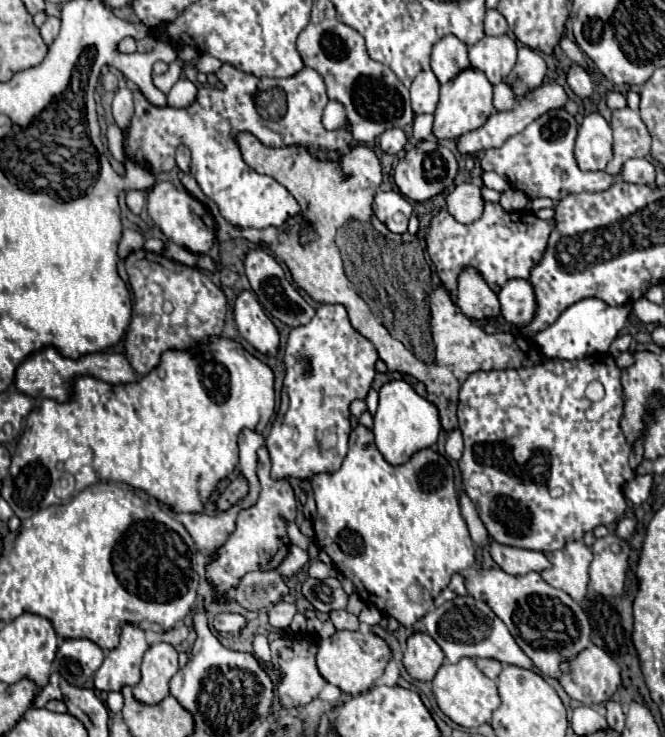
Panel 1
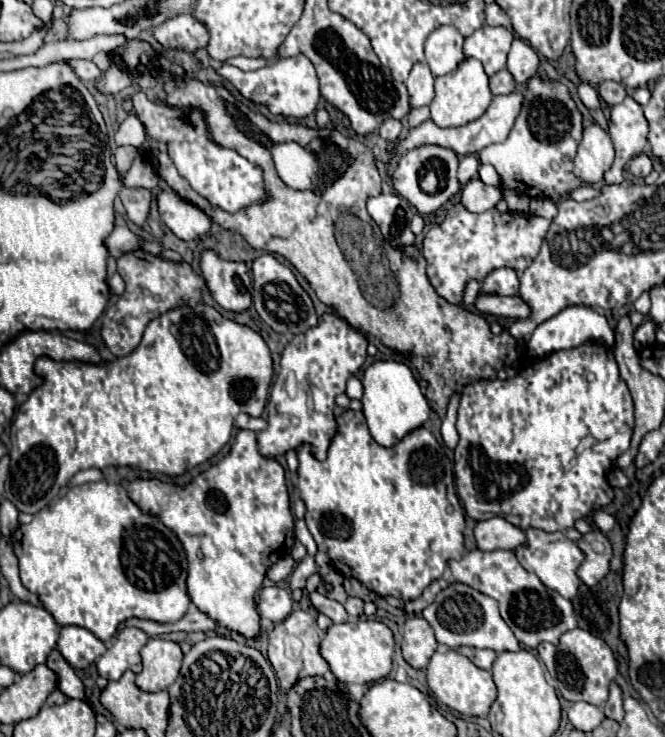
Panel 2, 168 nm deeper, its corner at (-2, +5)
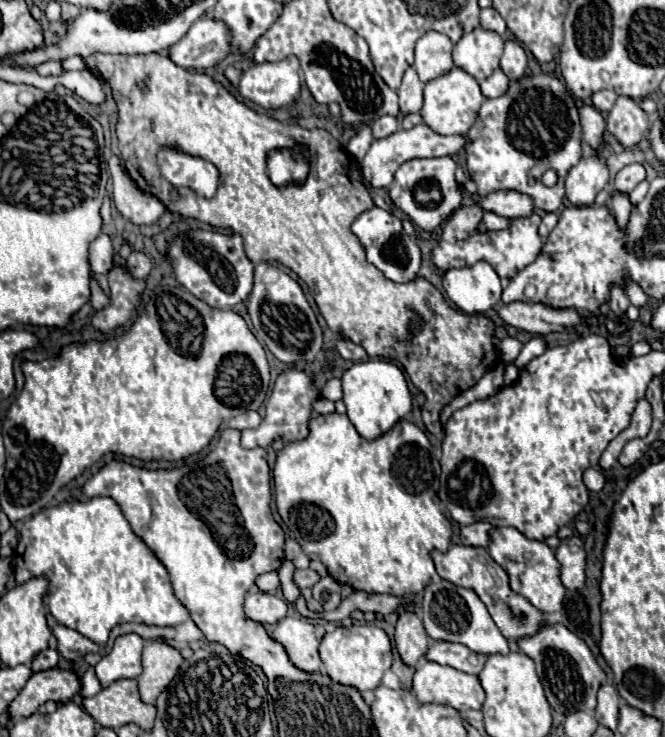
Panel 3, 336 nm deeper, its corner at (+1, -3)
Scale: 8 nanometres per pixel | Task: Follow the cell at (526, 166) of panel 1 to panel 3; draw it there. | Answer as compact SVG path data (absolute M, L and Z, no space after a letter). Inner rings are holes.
M546 72L522 76L510 84L504 96L484 100L478 118L466 136L466 170L476 182L480 198L494 190L518 190L530 194L536 208L546 212L554 212L562 206L564 178L582 158L578 108L562 80ZM550 168L558 172L558 184L552 188L542 184L542 174Z

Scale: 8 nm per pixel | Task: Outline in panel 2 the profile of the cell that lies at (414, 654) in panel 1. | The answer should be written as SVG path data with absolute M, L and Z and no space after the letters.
M409 616L403 626L403 658L419 670L425 670L433 652L437 650L437 640L433 628L423 616Z

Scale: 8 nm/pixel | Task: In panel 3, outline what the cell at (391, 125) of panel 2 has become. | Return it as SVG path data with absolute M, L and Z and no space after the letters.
M380 116L372 122L374 138L386 138L398 130L398 120L394 116Z

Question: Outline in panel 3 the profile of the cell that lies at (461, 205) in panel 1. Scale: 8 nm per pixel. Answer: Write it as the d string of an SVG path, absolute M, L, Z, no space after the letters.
M492 192L480 200L482 210L496 212L504 218L522 218L534 212L532 196L524 196L520 192Z

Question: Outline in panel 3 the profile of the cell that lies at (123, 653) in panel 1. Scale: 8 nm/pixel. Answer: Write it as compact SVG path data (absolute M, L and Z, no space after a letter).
M122 634L116 638L112 650L96 664L96 676L106 688L122 678L138 678L142 672L140 652L144 648L144 638L138 634Z

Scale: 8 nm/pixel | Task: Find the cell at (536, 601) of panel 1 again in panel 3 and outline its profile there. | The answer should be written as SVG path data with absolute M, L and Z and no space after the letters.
M452 544L446 552L438 552L432 550L430 552L436 572L440 578L450 580L456 586L464 586L464 588L472 588L480 600L486 604L494 624L500 628L500 632L508 638L508 640L516 640L520 636L530 636L534 632L540 630L540 626L544 624L544 614L540 610L536 610L524 596L516 594L510 590L508 584L508 574L504 572L502 566L498 566L486 552L486 548L472 548L472 546L462 546L462 544Z

